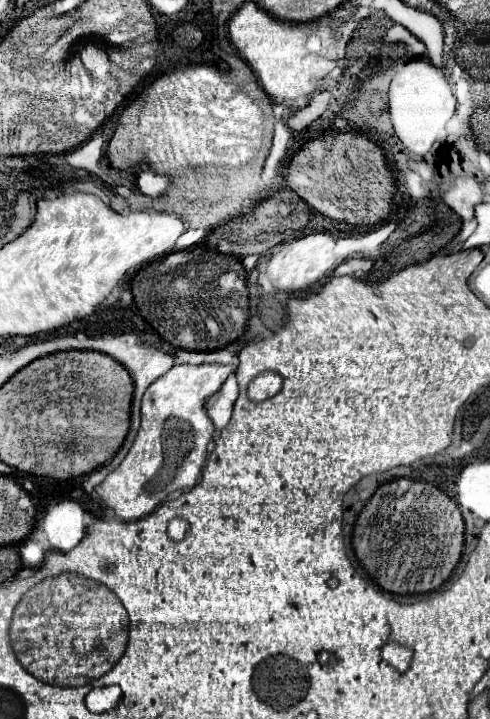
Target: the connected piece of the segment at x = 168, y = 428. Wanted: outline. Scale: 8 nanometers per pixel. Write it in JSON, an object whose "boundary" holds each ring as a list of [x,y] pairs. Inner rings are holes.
{"boundary":[[[232,364],[174,366],[146,390],[142,398],[142,424],[130,452],[96,488],[96,494],[118,518],[140,520],[152,514],[168,494],[198,484],[206,464],[208,444],[214,438],[214,424],[204,404],[234,370],[236,366]]]}

